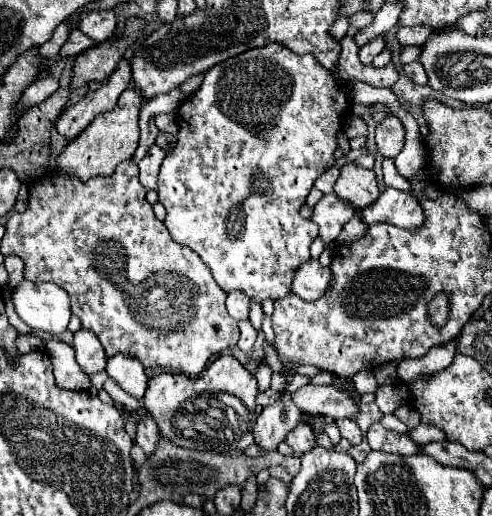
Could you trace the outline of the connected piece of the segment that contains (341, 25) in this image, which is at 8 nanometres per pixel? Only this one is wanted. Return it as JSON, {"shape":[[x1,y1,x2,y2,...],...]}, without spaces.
{"shape":[[339,17,331,29,331,34,340,42,349,29,348,17]]}

